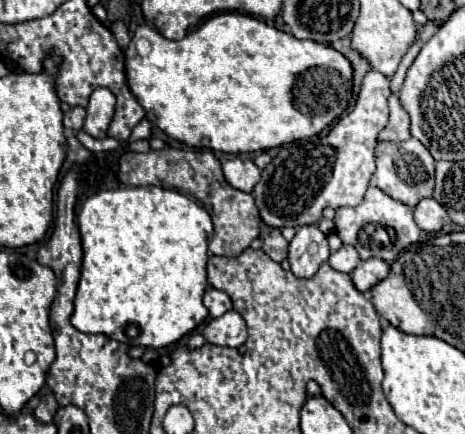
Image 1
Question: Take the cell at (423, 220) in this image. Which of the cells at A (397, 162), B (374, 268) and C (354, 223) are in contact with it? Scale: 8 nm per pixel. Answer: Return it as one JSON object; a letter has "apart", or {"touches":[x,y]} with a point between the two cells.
{"A":{"touches":[421,199]},"B":"apart","C":{"touches":[415,221]}}

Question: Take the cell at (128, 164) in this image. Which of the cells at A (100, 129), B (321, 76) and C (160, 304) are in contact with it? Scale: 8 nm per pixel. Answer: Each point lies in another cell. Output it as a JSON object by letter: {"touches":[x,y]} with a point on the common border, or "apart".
{"A":"apart","B":{"touches":[195,148]},"C":{"touches":[187,196]}}

